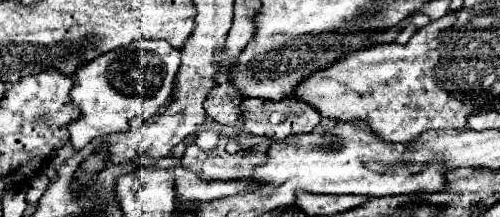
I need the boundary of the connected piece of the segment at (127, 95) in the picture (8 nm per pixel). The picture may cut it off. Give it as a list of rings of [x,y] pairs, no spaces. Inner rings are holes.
[[[162,39],[134,41],[122,49],[108,51],[106,55],[100,55],[98,59],[86,63],[86,67],[80,67],[78,73],[74,73],[74,87],[70,91],[70,97],[80,109],[80,117],[68,123],[70,145],[74,147],[74,151],[80,151],[88,143],[98,143],[100,139],[92,155],[88,155],[74,173],[72,187],[76,191],[84,191],[86,187],[90,187],[98,173],[108,167],[110,151],[102,141],[106,135],[124,133],[126,129],[130,129],[130,123],[134,119],[150,119],[150,115],[156,115],[158,109],[166,105],[178,67],[180,51]]]

